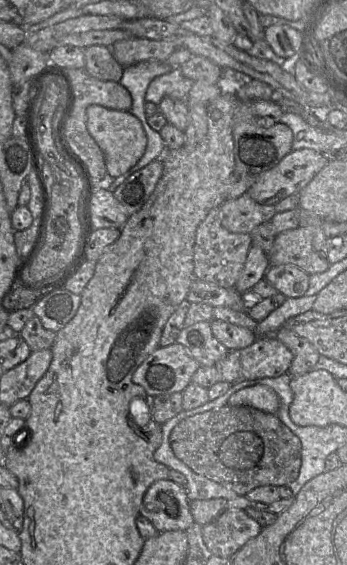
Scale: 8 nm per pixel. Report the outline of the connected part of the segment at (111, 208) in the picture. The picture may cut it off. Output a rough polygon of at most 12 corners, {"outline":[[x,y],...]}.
{"outline":[[94,189],[93,229],[121,229],[128,218],[112,192]]}

